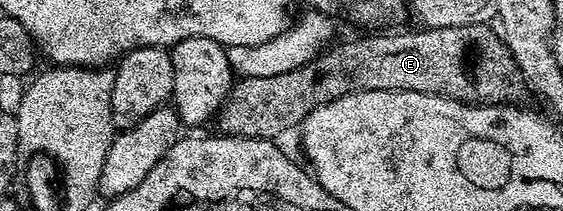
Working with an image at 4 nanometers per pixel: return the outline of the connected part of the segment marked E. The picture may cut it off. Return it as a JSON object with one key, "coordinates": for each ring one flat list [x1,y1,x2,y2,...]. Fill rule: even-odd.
{"coordinates":[[487,24,441,29,420,27,417,28,417,33,376,31,371,35,364,35,368,37,356,37,353,41,342,42,334,49,329,48,321,52,315,61,308,61,294,71,286,71,282,75,239,78,233,84,227,99,224,100,223,107,220,108,219,132,225,137,253,137,263,141,280,139,287,129,292,129,295,125,296,128,303,126,304,120,319,105,362,91,386,91,387,89,418,91,426,95,438,95,446,99,463,101,466,105,515,102,522,81,520,69,501,34,492,28,491,24]]}

